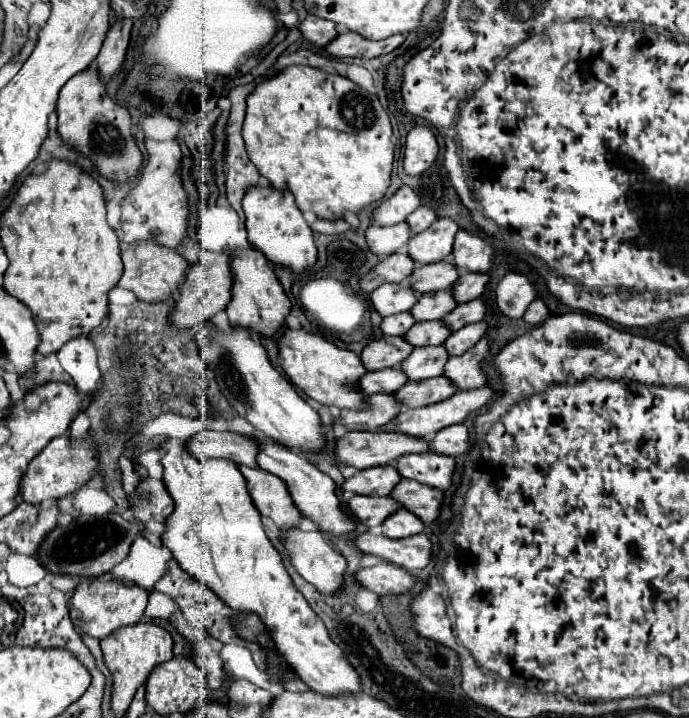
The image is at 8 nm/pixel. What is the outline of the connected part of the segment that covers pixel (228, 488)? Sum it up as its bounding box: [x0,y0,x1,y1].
[161,438,361,694]

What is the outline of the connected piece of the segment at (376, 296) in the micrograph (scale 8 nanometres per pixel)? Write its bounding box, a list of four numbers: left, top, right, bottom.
[371,282,417,318]

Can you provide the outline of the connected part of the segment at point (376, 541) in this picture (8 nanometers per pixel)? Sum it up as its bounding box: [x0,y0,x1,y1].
[353,532,431,572]

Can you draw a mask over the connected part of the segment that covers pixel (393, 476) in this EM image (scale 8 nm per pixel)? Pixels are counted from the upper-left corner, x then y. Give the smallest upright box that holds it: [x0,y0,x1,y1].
[343,466,401,496]

